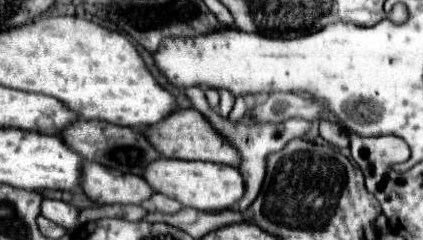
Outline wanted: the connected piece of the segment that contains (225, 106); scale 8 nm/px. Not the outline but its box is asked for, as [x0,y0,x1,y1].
[218,90,234,118]

